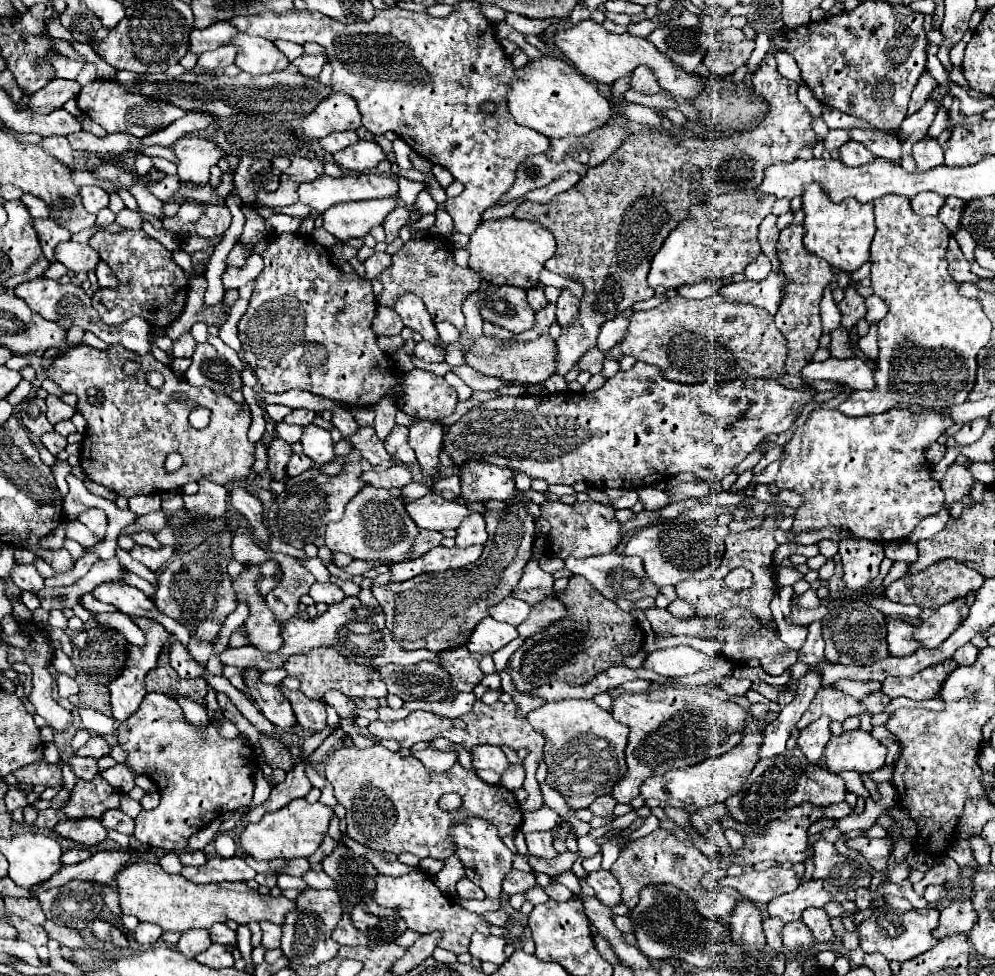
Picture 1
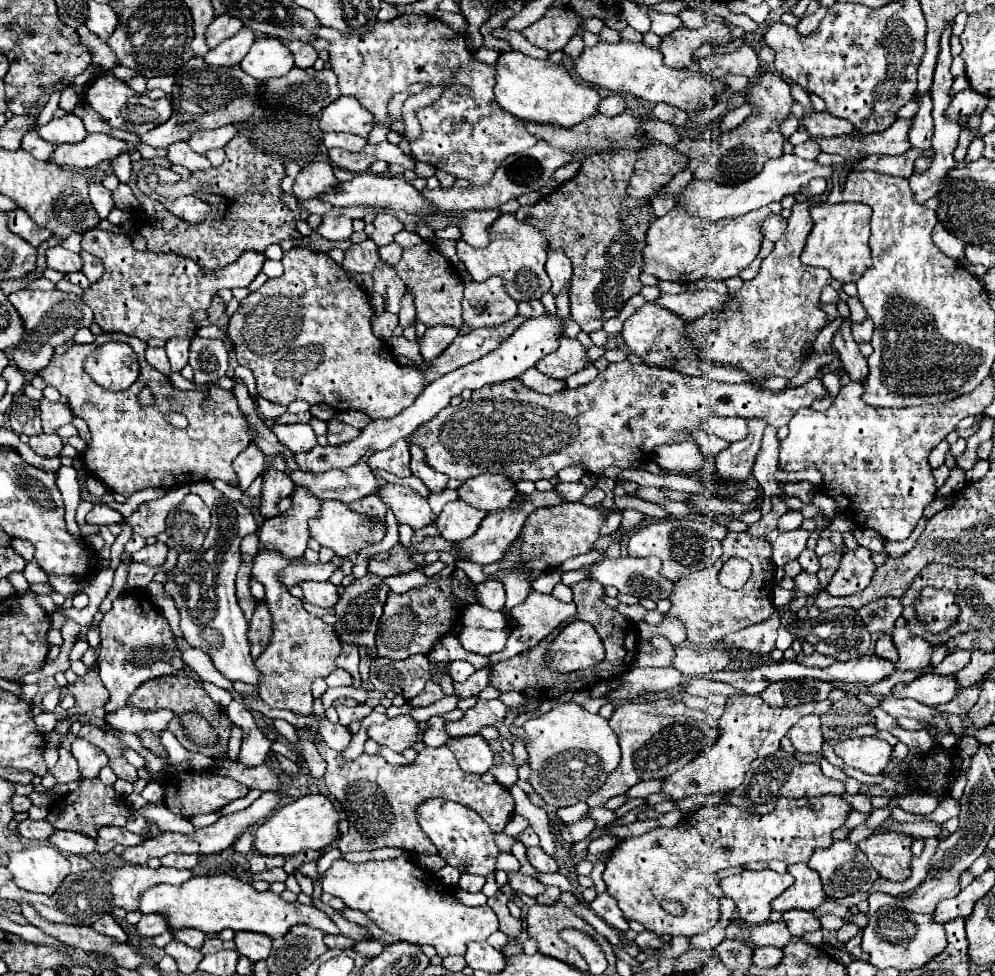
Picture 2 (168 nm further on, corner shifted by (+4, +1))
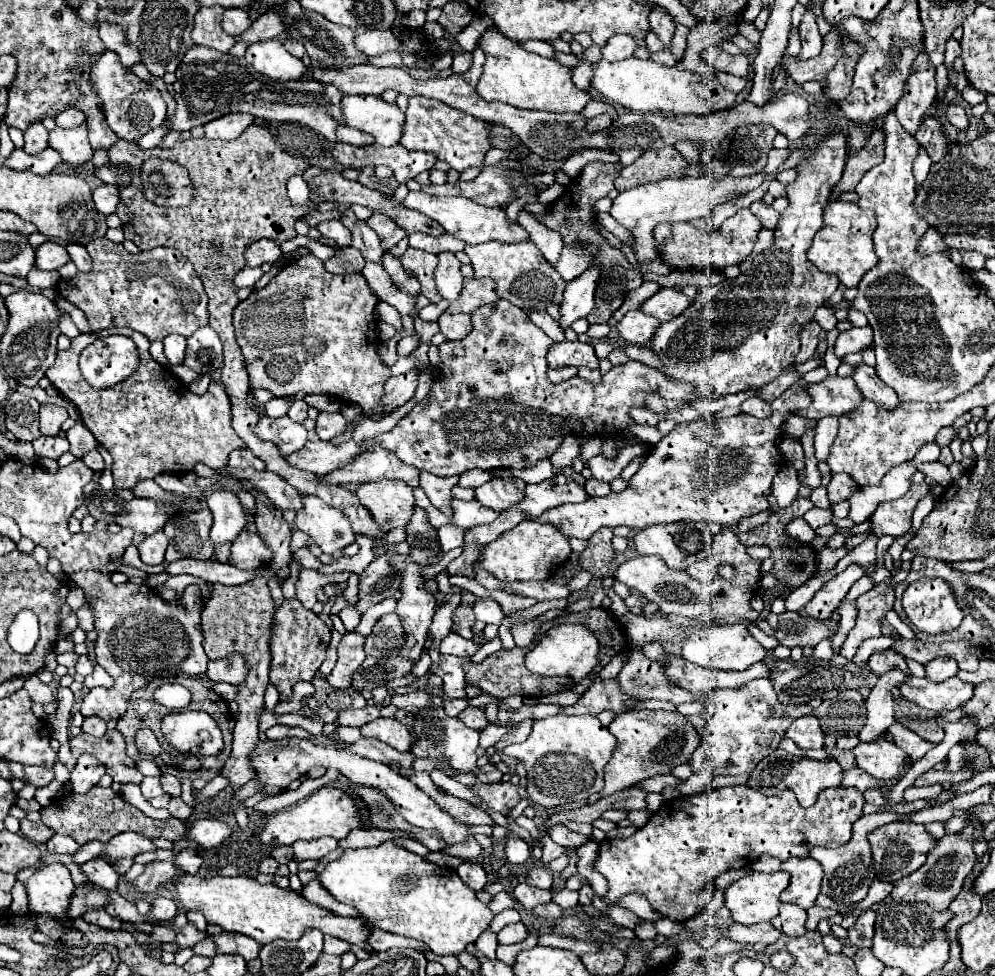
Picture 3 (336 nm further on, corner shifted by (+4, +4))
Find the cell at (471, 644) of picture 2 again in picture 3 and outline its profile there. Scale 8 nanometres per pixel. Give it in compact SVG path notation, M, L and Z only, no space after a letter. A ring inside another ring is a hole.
M450 632L440 644L440 654L454 654L454 656L470 658L472 654L476 654L480 650L480 646L482 644L478 644L474 640L466 640L466 638L460 638L456 632Z

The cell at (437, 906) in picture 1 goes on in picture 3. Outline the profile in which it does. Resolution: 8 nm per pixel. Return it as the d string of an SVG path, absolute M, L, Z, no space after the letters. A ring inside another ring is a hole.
M390 840L376 848L346 850L342 858L330 862L318 876L320 884L344 904L354 906L378 928L416 938L430 946L436 956L458 954L490 928L494 914L476 898L460 876L450 868L440 868L426 858L394 846Z

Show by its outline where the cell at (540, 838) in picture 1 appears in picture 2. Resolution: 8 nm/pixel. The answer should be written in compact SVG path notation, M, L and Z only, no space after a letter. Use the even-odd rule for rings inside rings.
M530 847L526 855L538 873L556 873L558 871L558 863L548 853L544 853L540 847Z

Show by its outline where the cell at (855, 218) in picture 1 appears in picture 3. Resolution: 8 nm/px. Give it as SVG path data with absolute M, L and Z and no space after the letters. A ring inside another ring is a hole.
M832 200L824 208L824 226L816 232L812 240L812 246L808 250L808 260L814 262L814 266L820 272L836 274L846 288L858 286L862 276L870 268L874 268L878 262L874 254L874 246L872 246L874 228L876 228L874 212L862 210L858 204L852 204L852 202Z

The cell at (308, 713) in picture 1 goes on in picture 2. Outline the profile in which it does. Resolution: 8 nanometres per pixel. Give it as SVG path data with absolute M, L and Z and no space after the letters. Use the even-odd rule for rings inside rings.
M320 719L320 729L318 729L318 733L322 735L322 739L324 739L324 743L328 745L328 747L332 747L334 751L344 751L348 745L350 745L350 741L352 741L352 735L350 735L350 731L348 731L348 727L342 727L340 723L330 723L328 719Z

